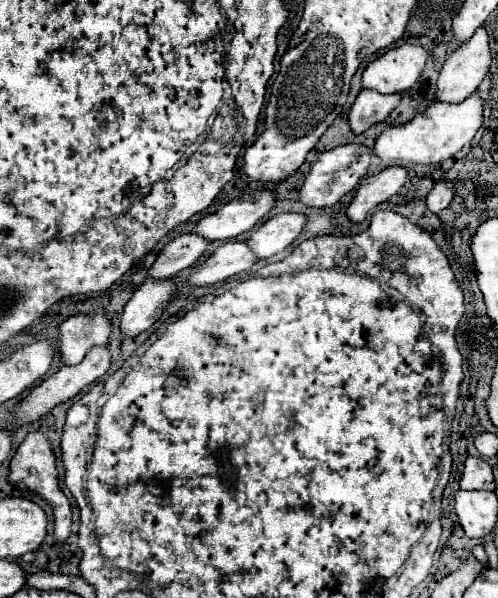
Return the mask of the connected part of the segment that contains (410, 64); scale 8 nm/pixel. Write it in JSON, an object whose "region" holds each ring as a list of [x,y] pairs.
{"region":[[[398,45],[366,67],[362,87],[376,89],[378,93],[402,93],[418,81],[428,57],[428,51],[418,45]]]}

